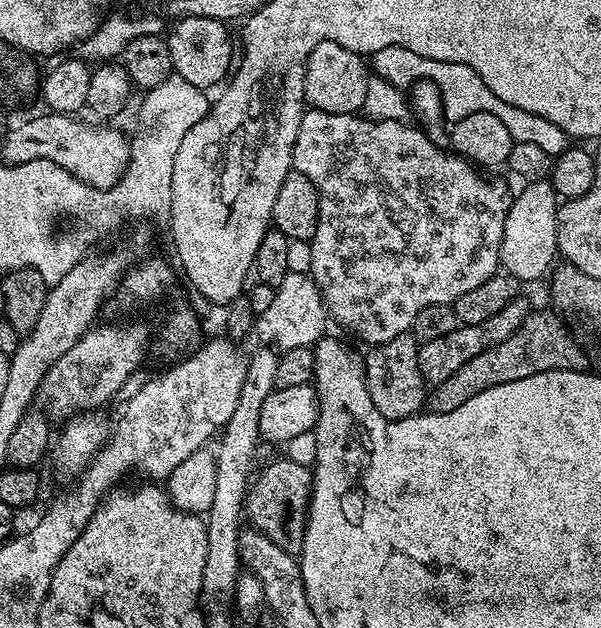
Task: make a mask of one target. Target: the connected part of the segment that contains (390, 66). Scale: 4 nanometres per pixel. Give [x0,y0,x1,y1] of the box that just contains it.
[369,46,569,158]

